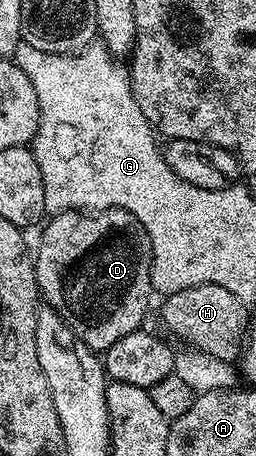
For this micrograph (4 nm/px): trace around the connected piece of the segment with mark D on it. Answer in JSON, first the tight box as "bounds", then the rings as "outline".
{"bounds":[35,209,153,351],"outline":[[[103,209],[92,215],[70,211],[52,214],[44,225],[41,246],[35,256],[37,288],[44,304],[55,310],[72,327],[77,338],[94,351],[109,349],[111,343],[119,343],[123,335],[131,335],[142,328],[141,320],[149,309],[149,291],[153,284],[149,270],[153,263],[153,248],[139,219],[125,209]]]}

